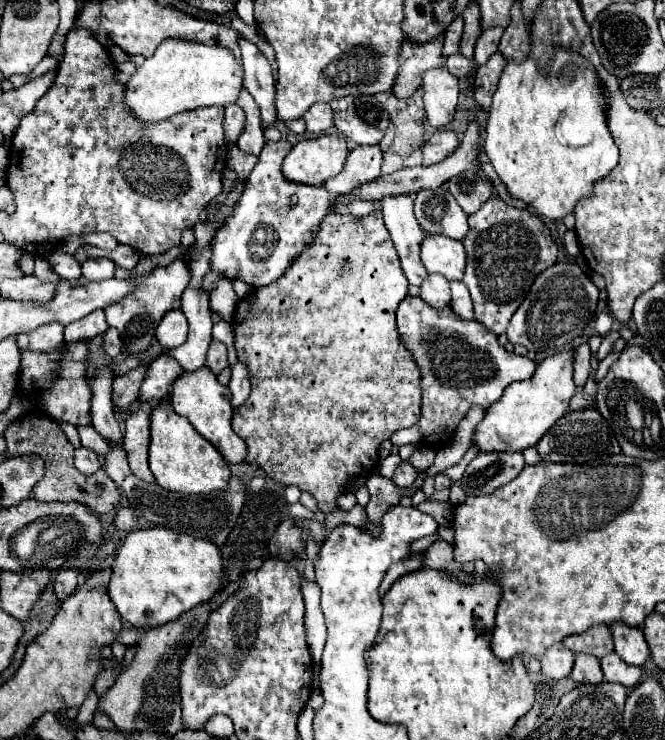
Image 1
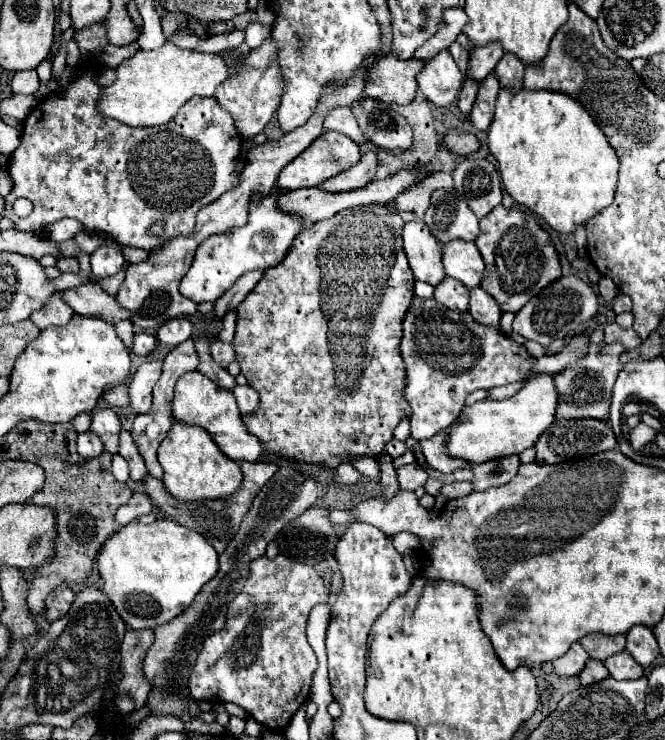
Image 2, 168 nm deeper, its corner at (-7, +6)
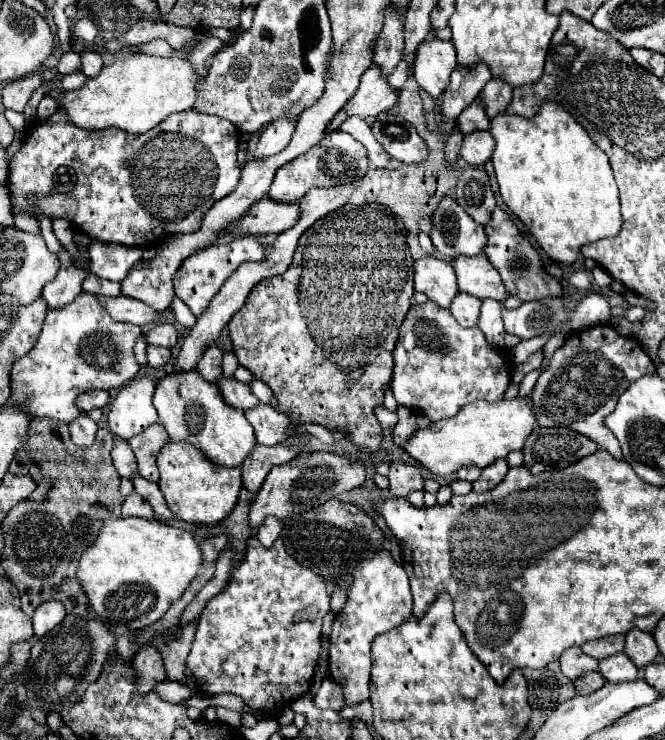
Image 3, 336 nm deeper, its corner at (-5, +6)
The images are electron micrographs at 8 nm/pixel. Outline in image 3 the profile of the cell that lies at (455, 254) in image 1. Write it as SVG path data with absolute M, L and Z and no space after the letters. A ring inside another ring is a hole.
M484 253L478 257L456 257L454 271L458 277L460 291L468 295L496 301L504 301L508 297L498 269L488 261Z

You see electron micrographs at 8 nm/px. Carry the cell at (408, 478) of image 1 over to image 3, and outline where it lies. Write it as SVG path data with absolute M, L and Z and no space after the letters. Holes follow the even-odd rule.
M392 463L388 479L390 479L388 489L394 497L406 497L408 493L424 487L420 469L412 465L404 465L404 463Z

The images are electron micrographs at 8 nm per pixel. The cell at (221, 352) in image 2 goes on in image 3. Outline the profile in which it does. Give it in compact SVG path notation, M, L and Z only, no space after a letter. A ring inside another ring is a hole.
M208 347L200 357L196 371L208 381L216 383L222 377L222 351L218 347Z

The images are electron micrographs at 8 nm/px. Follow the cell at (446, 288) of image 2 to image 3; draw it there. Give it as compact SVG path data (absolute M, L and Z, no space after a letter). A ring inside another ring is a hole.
M458 293L450 305L450 313L462 327L476 327L478 315L480 315L482 301L476 297L470 297L468 293Z

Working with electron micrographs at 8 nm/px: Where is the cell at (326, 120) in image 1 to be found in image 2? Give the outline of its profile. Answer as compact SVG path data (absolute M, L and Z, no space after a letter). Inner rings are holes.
M350 107L330 109L326 113L326 119L324 119L324 129L326 131L340 131L340 133L348 135L356 143L366 143L368 141L364 135L360 135L360 129L356 125L356 119L354 119Z

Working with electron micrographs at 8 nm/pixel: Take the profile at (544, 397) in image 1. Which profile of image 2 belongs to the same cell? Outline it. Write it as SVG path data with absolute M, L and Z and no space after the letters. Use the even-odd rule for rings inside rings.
M538 373L526 379L524 387L504 401L478 401L472 407L464 407L460 425L452 427L448 437L448 453L452 457L466 459L470 463L484 463L496 457L522 453L534 447L538 437L556 421L558 393L554 385L554 373Z

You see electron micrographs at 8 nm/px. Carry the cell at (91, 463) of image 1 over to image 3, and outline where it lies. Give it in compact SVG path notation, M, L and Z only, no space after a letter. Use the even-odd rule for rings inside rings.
M80 413L80 417L76 417L70 425L70 437L76 445L80 447L90 447L94 443L94 437L96 437L96 431L98 431L98 425L86 415L86 413Z

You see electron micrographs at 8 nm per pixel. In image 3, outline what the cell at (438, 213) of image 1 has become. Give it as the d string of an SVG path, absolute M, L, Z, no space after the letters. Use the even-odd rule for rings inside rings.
M444 197L432 217L432 243L442 257L480 255L488 243L484 227L474 223L472 217L452 199Z

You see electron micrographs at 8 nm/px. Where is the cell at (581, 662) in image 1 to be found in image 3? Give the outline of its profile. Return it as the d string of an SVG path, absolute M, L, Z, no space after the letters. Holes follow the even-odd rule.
M590 671L590 673L582 675L582 677L578 677L574 681L574 687L576 687L576 693L578 695L590 695L590 693L598 691L604 683L606 681L604 681L604 677L598 671Z

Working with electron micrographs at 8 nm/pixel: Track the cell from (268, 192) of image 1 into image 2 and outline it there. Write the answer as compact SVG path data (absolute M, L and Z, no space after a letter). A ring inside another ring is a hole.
M274 189L268 195L252 195L248 223L244 227L234 227L226 233L212 235L196 249L194 263L180 283L180 293L184 297L196 303L214 303L236 283L240 275L248 271L266 271L270 267L276 267L286 257L294 237L302 229L302 219L278 207L278 199L282 193L284 191Z

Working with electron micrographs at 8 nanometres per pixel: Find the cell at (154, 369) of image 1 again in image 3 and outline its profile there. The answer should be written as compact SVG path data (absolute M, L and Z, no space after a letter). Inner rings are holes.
M136 377L108 405L108 427L120 439L132 439L150 425L158 423L152 405L156 381L152 377Z

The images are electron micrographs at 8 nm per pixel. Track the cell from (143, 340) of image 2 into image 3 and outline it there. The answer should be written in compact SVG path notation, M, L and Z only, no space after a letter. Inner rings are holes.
M148 347L148 365L150 367L164 367L168 365L172 359L172 351L170 349L162 349L162 347Z

